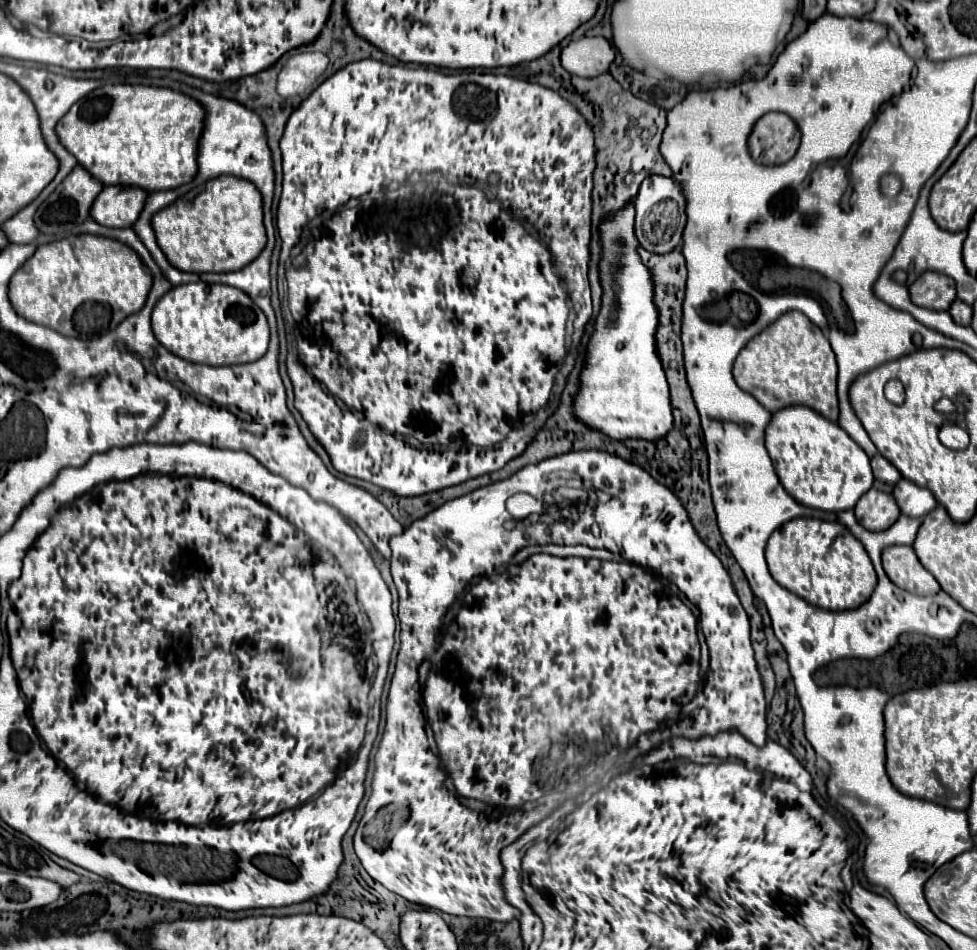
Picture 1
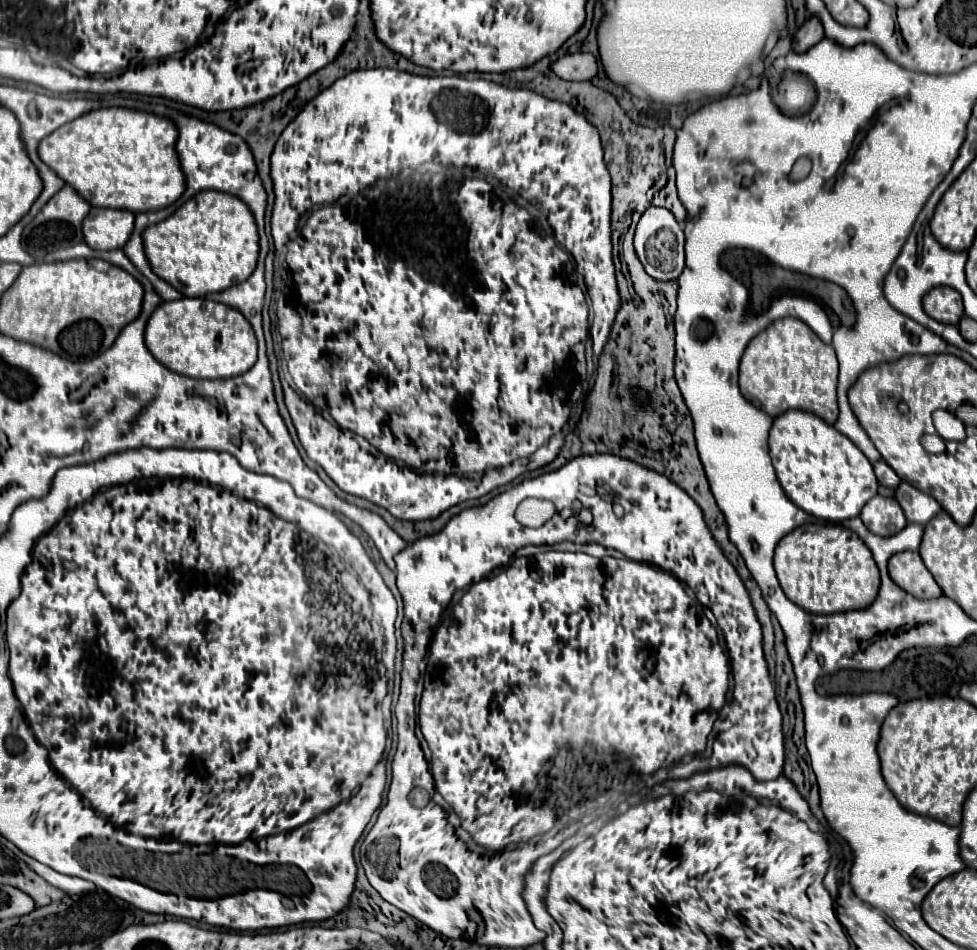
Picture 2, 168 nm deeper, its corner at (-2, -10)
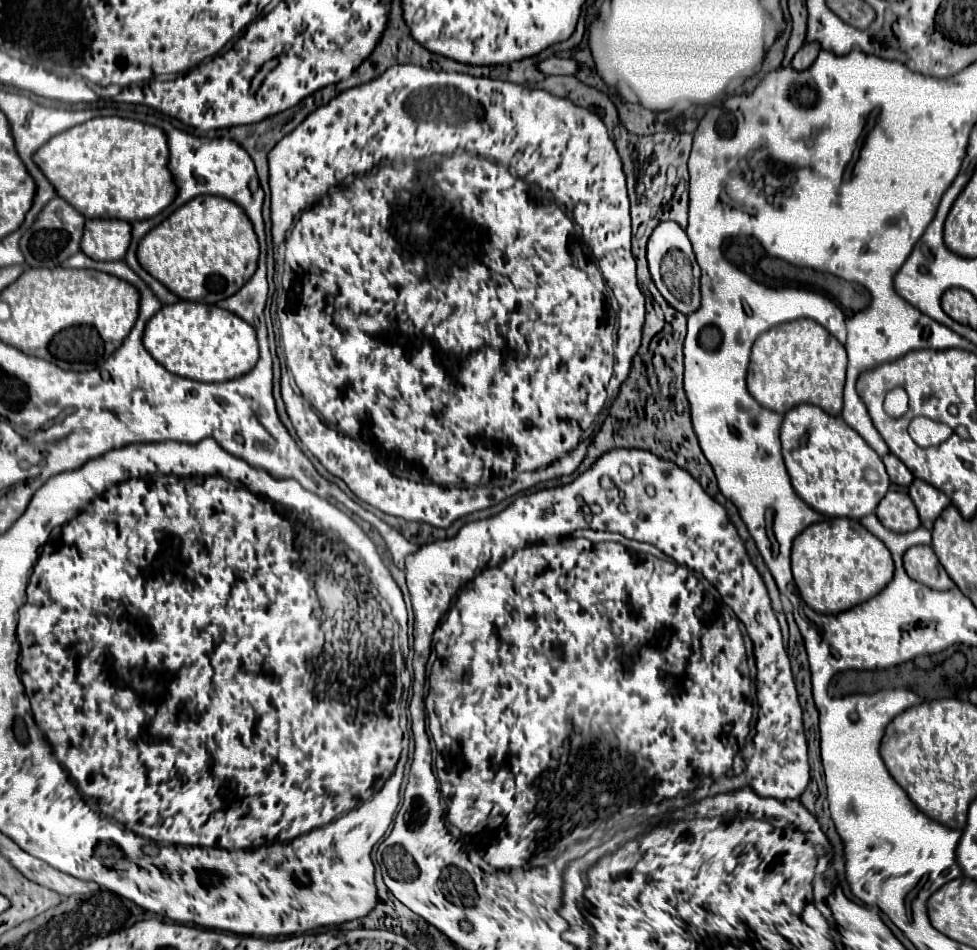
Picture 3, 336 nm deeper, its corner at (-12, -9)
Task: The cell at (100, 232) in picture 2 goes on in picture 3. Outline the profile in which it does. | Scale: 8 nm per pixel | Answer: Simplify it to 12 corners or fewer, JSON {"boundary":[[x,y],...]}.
{"boundary":[[85,222],[81,250],[93,260],[123,260],[129,222]]}

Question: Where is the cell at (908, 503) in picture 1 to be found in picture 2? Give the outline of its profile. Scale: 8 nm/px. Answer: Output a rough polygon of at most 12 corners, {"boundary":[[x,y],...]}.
{"boundary":[[907,481],[895,499],[909,523],[925,525],[941,511],[931,495]]}

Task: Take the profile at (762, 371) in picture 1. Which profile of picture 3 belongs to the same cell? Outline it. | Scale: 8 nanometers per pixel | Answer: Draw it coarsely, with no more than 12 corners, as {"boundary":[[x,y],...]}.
{"boundary":[[815,320],[757,338],[747,390],[841,416],[845,346]]}

